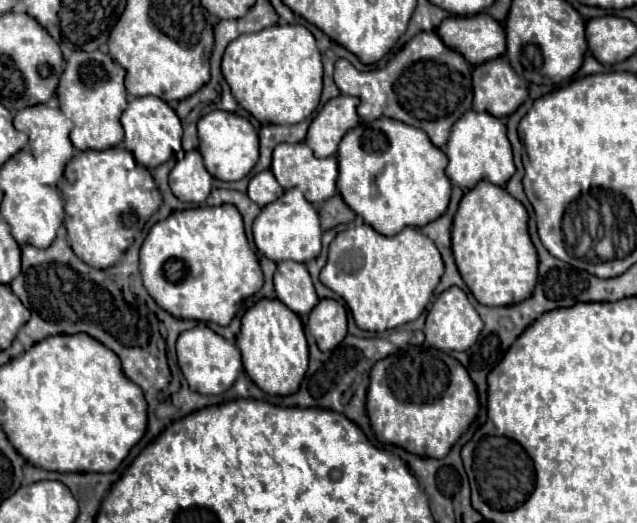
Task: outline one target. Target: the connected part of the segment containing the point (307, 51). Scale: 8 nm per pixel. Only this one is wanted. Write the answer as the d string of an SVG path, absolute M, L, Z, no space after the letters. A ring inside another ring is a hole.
M272 25L258 33L240 35L234 39L224 53L222 73L234 99L260 123L274 125L296 125L304 121L320 103L322 93L322 57L316 45L314 35L304 25Z

